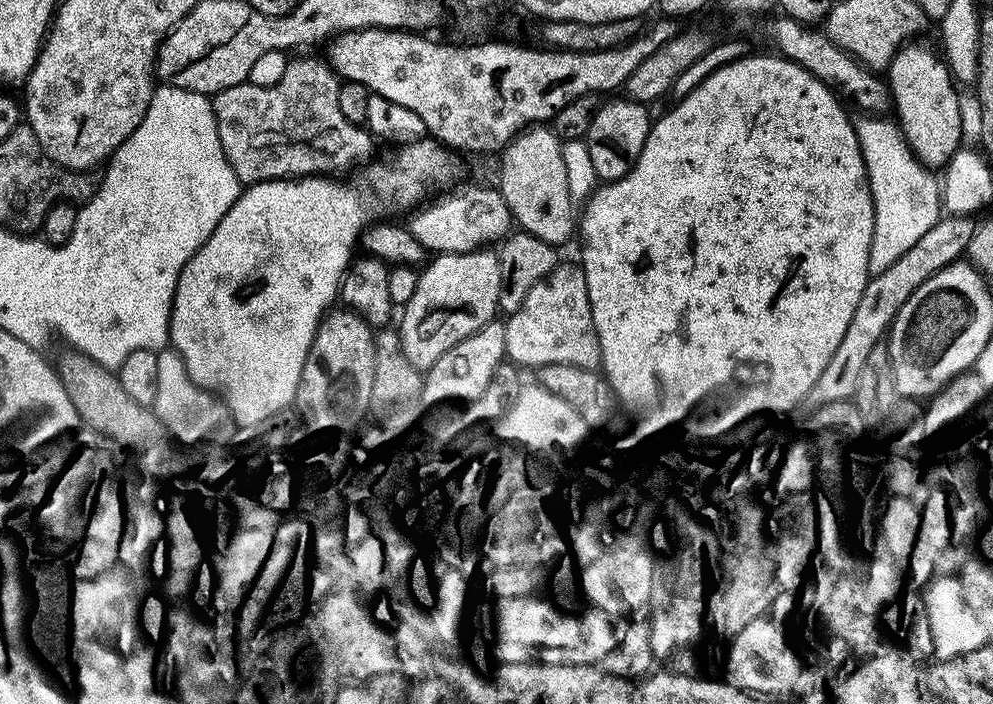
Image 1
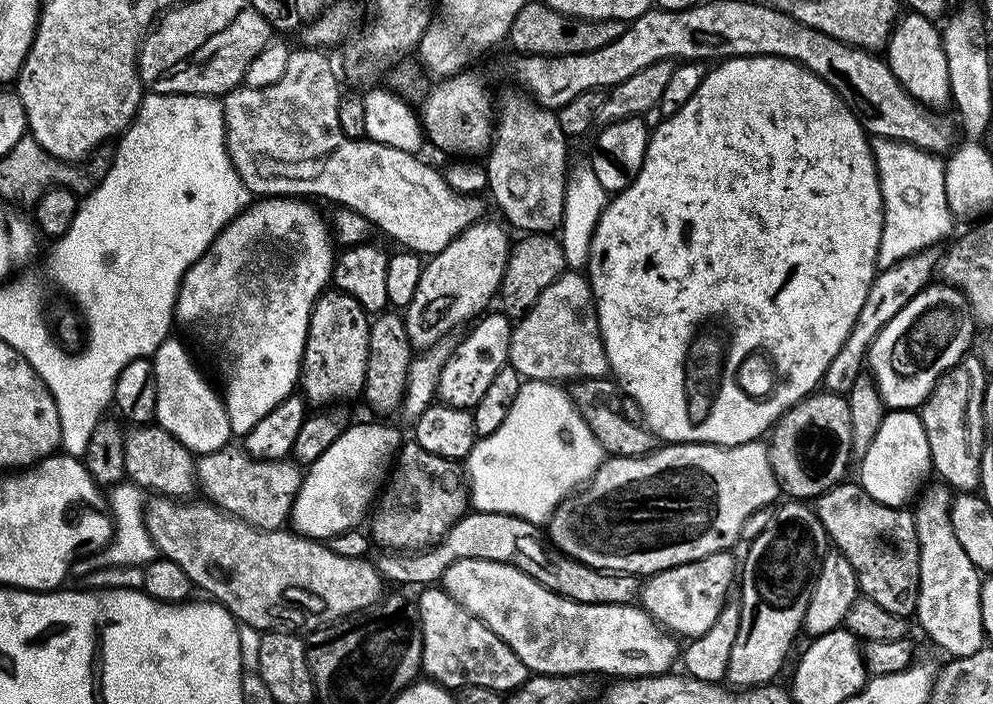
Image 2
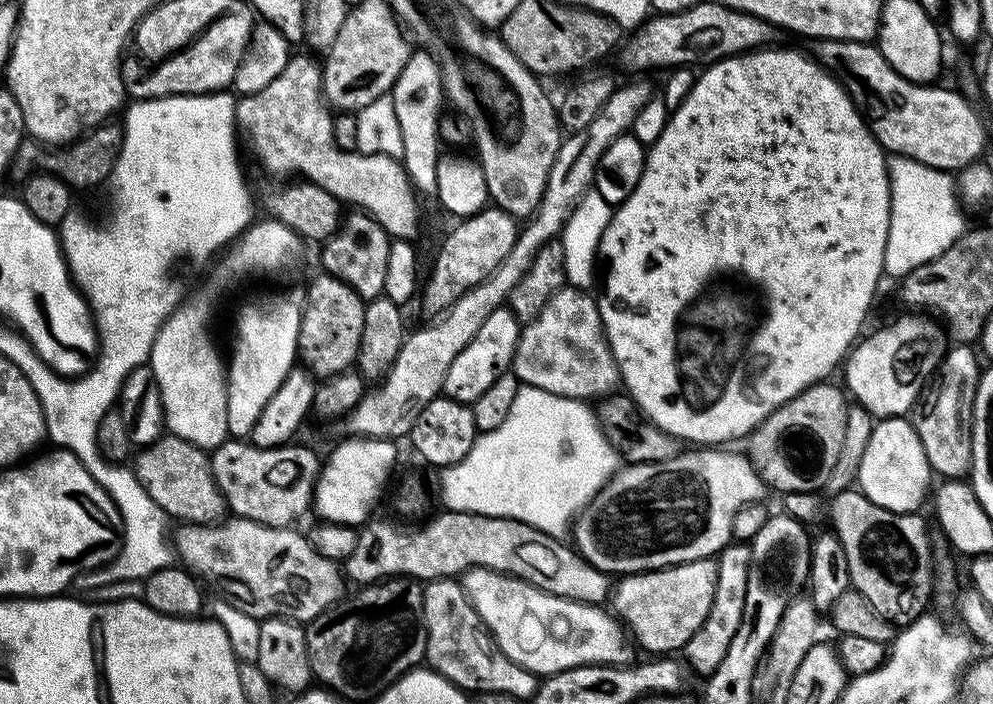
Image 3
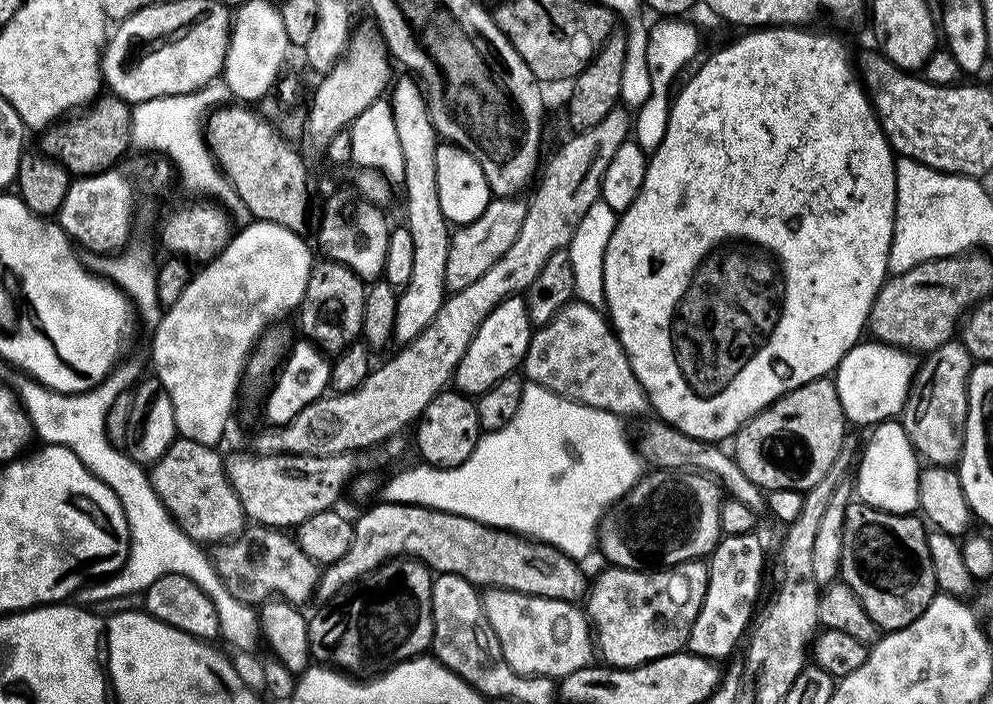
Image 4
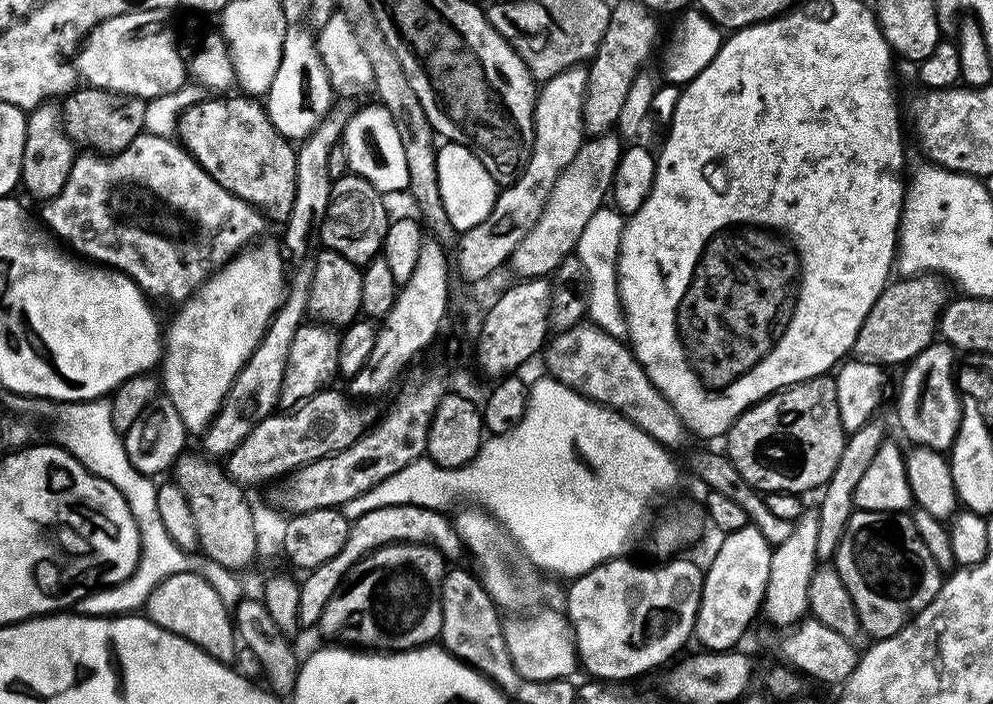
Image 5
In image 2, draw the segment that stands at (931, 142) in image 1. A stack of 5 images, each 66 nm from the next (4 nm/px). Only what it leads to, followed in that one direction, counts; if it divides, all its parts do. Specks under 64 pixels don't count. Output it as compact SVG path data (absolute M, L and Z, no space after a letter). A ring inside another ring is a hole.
M909 11L901 15L886 45L886 59L894 78L928 110L939 110L952 99L949 67L943 49L941 29L925 16Z

